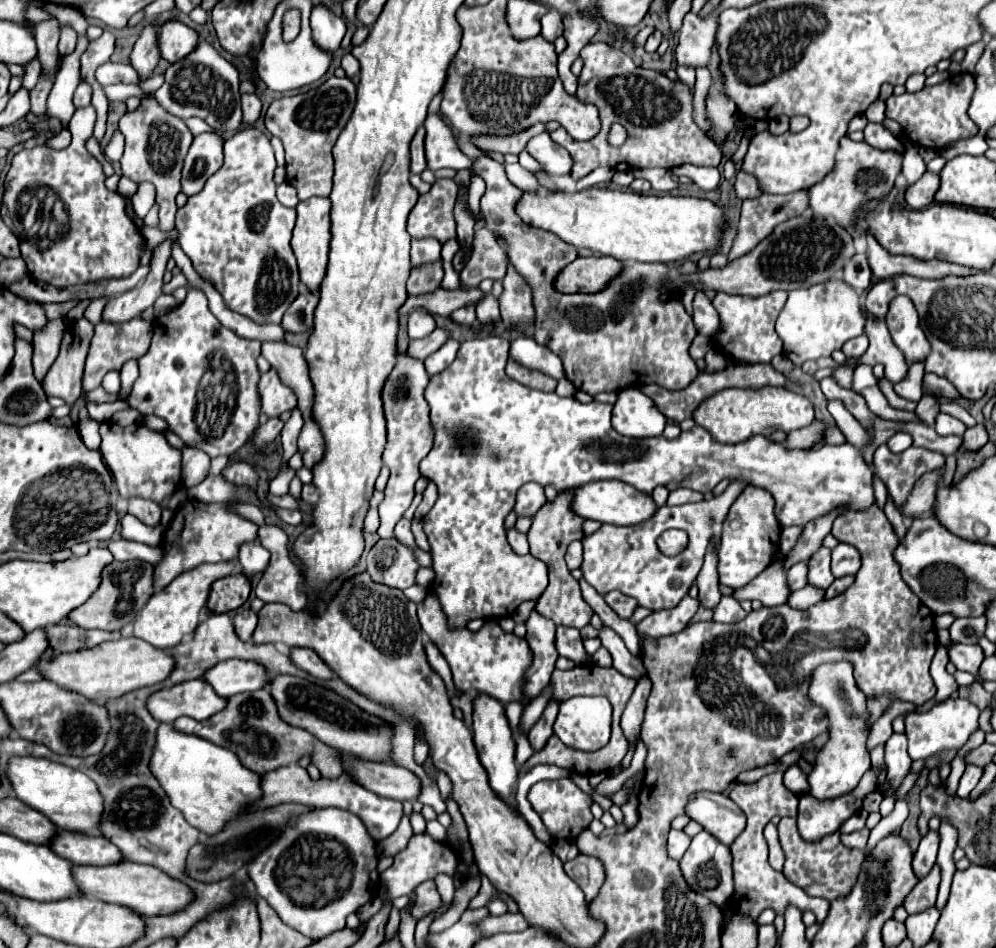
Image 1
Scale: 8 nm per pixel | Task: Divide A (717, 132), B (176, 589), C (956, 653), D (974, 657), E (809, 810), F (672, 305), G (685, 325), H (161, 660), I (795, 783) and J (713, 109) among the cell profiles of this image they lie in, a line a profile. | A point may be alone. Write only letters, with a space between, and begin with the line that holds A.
A J
B
C D
E
F G
H
I

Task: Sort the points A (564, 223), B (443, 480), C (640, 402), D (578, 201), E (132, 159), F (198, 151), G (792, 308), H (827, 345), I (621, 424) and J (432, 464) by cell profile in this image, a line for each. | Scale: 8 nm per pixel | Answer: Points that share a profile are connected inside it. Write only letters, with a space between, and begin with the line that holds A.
A D
B J
C I
E
F
G H

